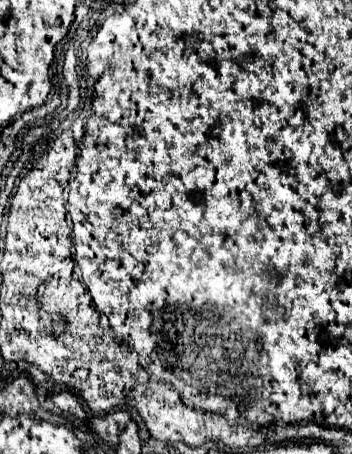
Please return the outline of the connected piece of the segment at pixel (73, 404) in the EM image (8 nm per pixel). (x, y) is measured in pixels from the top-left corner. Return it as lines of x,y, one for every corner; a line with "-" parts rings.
61,390
61,392
57,392
57,394
53,396
53,402
55,402
55,406
57,406
59,410
71,412
71,414
81,416
81,418
87,416
87,412
85,412
85,408
81,406
81,402
79,402
79,400
75,398
75,394
71,394
69,390

